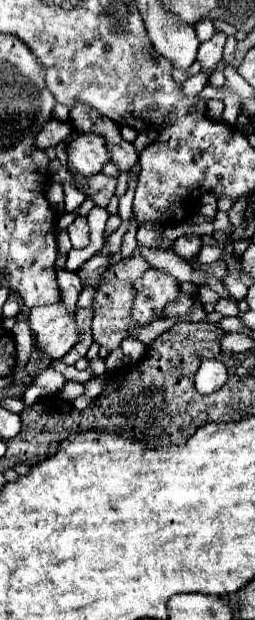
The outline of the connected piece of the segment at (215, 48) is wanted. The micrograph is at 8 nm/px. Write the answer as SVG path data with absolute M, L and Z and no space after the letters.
M216 32L210 40L202 42L198 48L198 58L196 62L200 62L202 72L210 72L218 66L218 62L222 60L222 48L224 48L226 36L224 32Z

